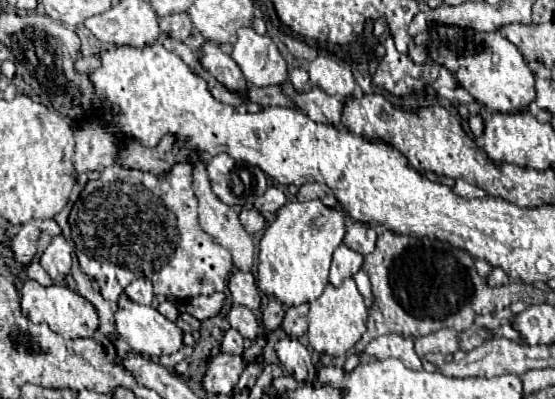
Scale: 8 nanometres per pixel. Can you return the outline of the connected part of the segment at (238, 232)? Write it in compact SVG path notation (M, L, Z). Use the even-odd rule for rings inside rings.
M196 160L196 162L192 162L192 166L194 166L194 168L192 168L192 188L194 188L196 198L198 198L198 202L200 202L200 206L198 206L198 218L200 218L202 230L204 230L206 234L210 234L220 246L224 246L224 248L230 250L232 260L234 260L234 266L236 266L238 270L250 272L252 262L254 262L254 244L252 244L250 234L248 234L248 232L244 230L244 226L240 224L238 214L236 214L230 206L226 206L224 202L220 202L220 200L214 196L214 192L210 190L210 180L208 180L208 176L206 176L206 164L204 164L202 160Z

